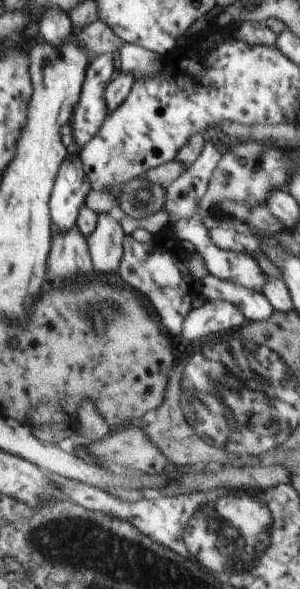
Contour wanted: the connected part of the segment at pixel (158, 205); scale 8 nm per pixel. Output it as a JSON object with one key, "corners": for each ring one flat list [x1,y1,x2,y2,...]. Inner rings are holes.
{"corners":[[144,177,135,178,126,184,103,187,119,201,120,214,134,219,145,219,163,210,166,202,166,189,149,182]]}

